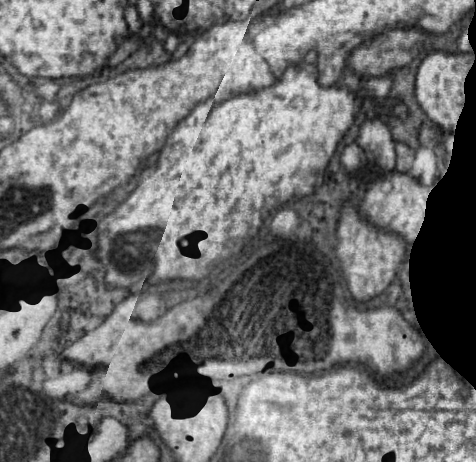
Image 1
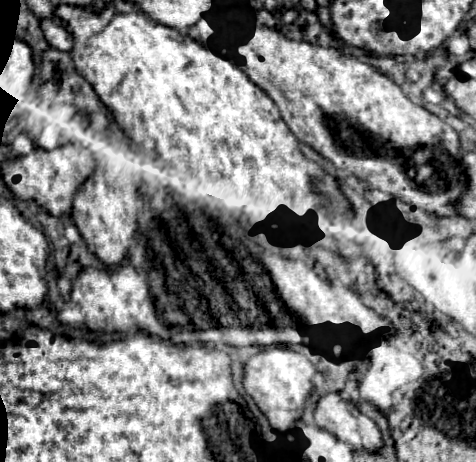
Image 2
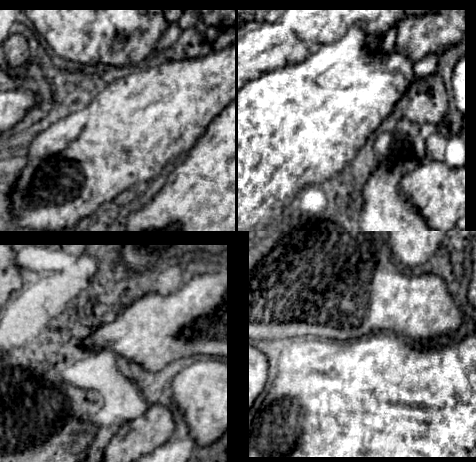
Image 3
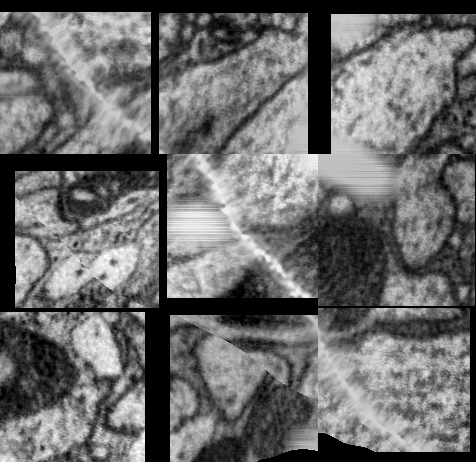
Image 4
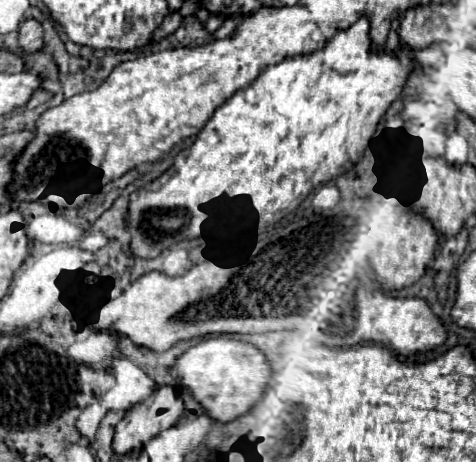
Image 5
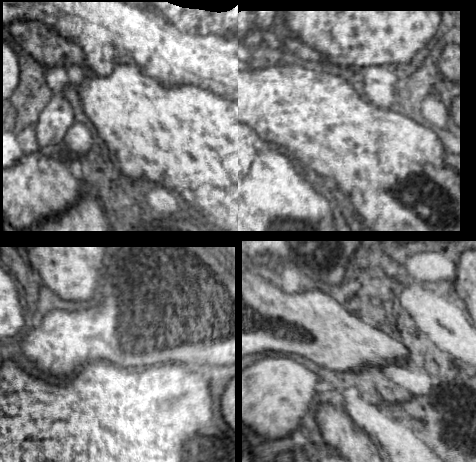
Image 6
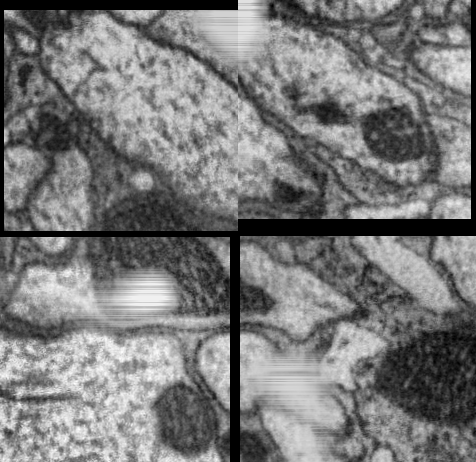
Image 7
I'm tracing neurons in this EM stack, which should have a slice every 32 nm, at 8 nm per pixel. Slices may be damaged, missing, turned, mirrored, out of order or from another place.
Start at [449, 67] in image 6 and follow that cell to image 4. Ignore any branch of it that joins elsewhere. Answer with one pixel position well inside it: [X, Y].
[8, 43]

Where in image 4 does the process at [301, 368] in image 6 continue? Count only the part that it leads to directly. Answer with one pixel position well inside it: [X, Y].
[231, 365]

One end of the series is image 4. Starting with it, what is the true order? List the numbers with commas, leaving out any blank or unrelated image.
4, 2, 7, 3, 5, 1, 6

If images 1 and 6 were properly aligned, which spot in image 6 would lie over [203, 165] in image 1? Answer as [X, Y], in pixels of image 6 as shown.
[230, 136]

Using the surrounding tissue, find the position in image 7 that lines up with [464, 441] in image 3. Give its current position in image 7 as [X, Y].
[4, 433]

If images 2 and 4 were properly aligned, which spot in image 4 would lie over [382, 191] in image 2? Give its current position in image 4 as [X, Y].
[128, 214]

